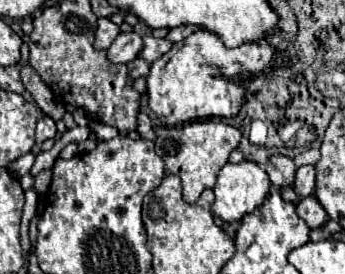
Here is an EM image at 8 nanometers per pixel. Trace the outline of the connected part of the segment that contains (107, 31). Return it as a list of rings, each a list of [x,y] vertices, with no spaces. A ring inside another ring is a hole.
[[[101,17],[99,19],[99,27],[97,27],[97,33],[95,33],[95,49],[109,49],[113,39],[121,33],[119,25],[115,25],[111,19],[107,17]]]

